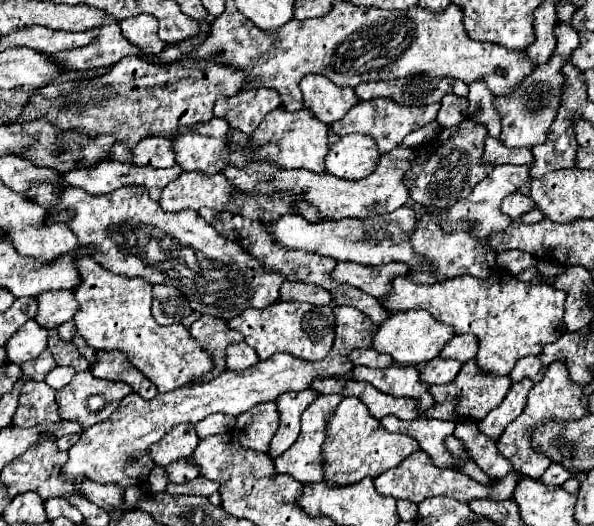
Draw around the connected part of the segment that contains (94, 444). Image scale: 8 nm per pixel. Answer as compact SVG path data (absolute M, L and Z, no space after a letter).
M333 308L333 310L337 316L337 336L335 336L333 352L329 352L329 356L325 356L323 360L307 362L289 354L273 354L269 360L263 360L253 368L241 372L223 370L219 376L215 376L209 382L185 384L177 390L157 394L153 400L143 400L137 394L129 394L123 398L121 406L105 422L85 428L79 442L69 448L69 460L63 468L65 476L73 480L77 474L85 474L91 480L97 480L101 484L115 482L121 484L123 488L129 488L133 484L147 480L153 468L153 460L147 448L153 442L159 442L175 424L181 422L195 424L215 412L239 416L241 412L247 412L261 402L275 400L283 392L309 388L309 380L347 376L353 370L353 362L349 360L349 354L359 348L371 348L373 336L377 334L379 326L353 308Z

